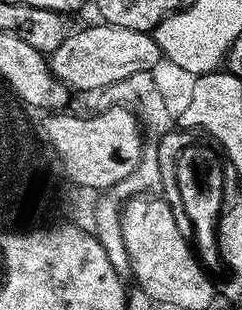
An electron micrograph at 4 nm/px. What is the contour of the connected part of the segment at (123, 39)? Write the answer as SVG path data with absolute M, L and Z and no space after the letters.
M105 23L90 25L87 29L67 32L64 43L49 54L50 69L71 90L106 89L117 87L128 75L136 71L154 71L164 58L150 33L128 31L128 27L116 27Z

